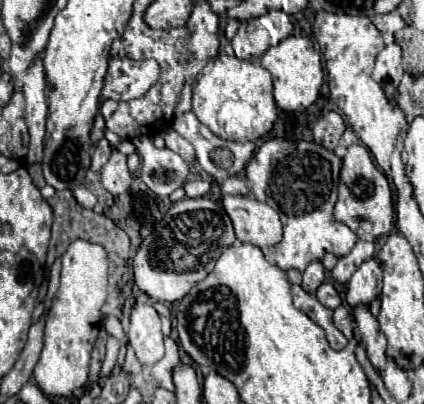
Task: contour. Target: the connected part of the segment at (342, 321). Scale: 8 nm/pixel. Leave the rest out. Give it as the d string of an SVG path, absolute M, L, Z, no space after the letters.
M337 307L335 311L333 311L333 323L335 323L335 327L347 337L347 339L353 339L353 317L351 317L351 313L349 313L349 309L347 307Z

